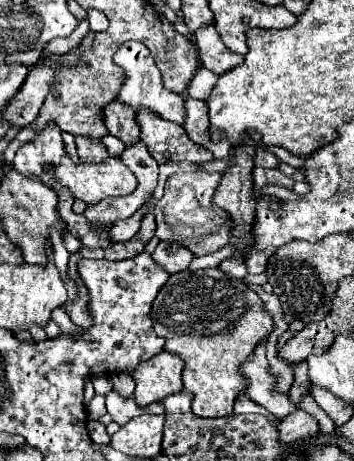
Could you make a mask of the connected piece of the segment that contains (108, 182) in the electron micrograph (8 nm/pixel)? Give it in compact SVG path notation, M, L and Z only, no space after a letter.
M65 151L63 157L61 157L61 163L59 165L49 165L45 167L45 171L49 175L53 175L63 187L67 187L73 197L77 199L83 199L87 205L93 205L105 197L121 197L121 195L129 195L135 191L137 187L137 179L135 175L131 173L131 169L119 159L119 157L107 157L105 161L101 163L87 163L83 159L79 159L77 163L73 161L73 157Z

